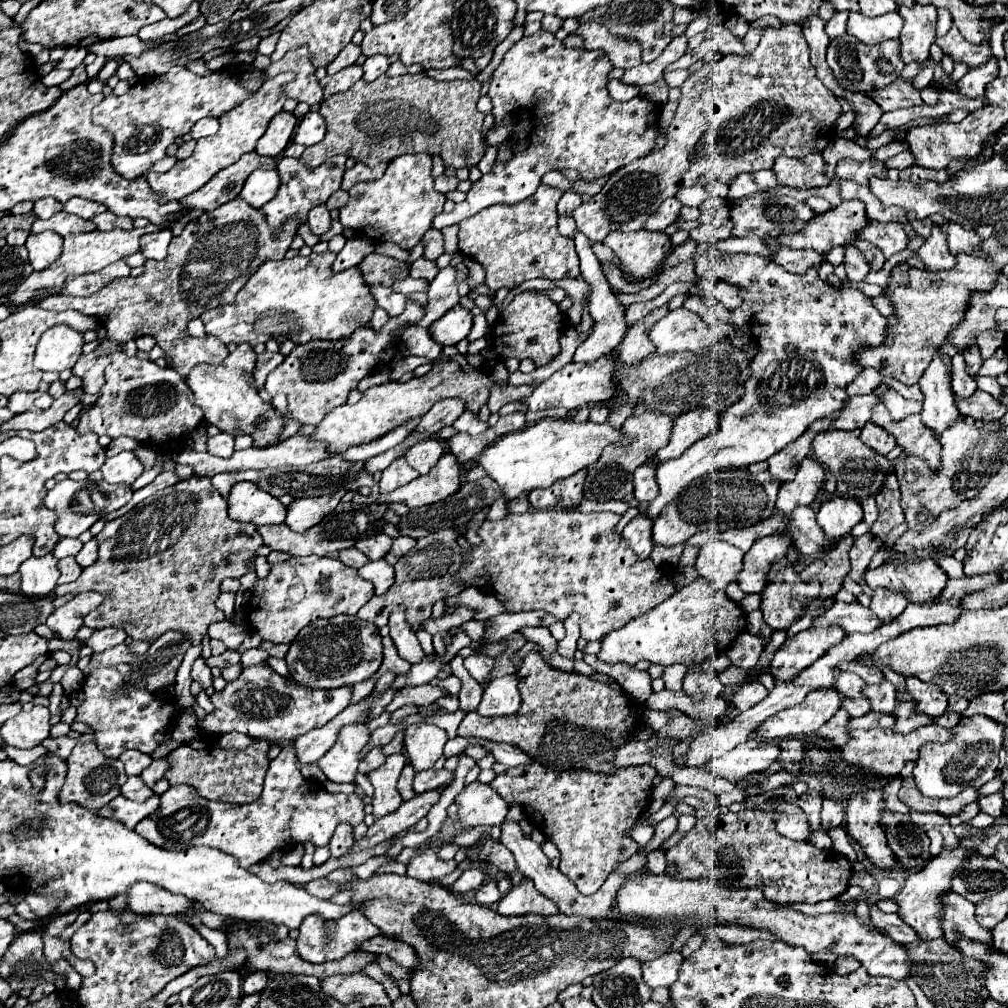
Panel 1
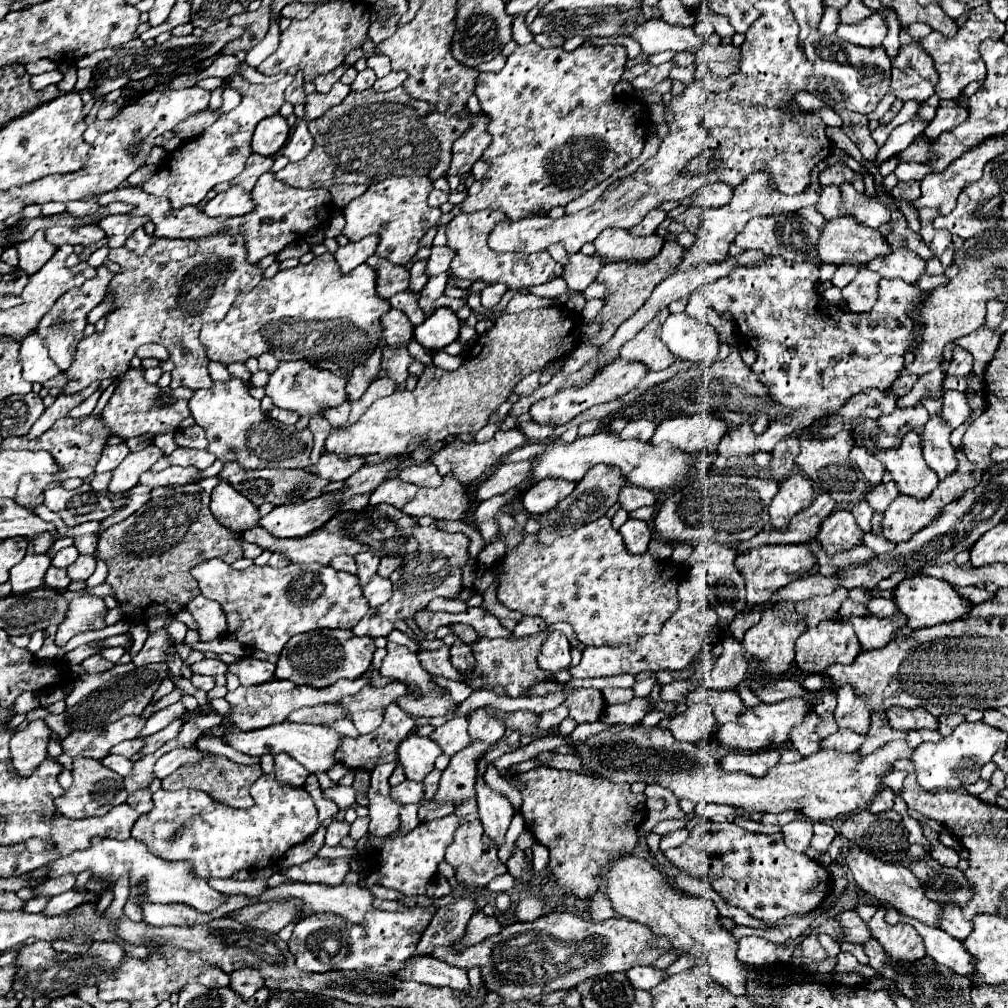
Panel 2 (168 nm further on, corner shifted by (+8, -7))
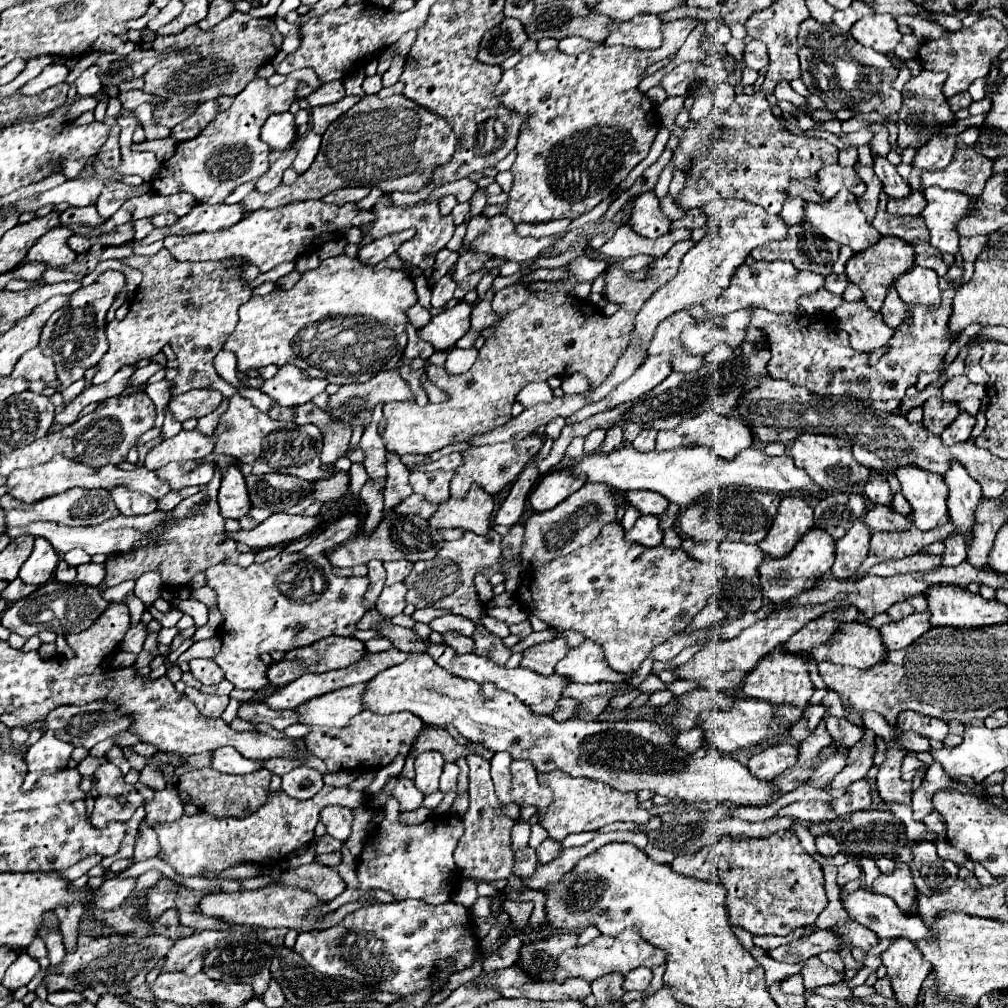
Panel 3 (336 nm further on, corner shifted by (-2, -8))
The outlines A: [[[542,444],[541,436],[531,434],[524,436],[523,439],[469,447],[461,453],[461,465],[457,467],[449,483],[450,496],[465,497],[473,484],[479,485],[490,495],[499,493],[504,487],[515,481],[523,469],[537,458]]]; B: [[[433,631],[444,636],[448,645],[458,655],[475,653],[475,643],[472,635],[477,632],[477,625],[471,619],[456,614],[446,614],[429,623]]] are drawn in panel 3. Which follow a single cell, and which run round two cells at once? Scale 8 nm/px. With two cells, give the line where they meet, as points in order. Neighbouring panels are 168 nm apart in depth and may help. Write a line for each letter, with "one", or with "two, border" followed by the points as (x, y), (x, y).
A: one
B: two, border (444, 636), (451, 630), (471, 638)

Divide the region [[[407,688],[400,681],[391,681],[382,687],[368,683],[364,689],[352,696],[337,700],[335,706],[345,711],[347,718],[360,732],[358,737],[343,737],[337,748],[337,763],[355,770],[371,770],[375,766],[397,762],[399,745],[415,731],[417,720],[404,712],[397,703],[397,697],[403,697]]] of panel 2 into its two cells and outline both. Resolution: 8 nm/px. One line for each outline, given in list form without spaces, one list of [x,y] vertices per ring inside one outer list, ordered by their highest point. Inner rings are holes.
[[[391,681],[382,687],[368,683],[360,692],[337,700],[335,706],[345,711],[347,718],[360,735],[363,735],[378,729],[382,724],[386,706],[406,693],[407,688],[400,681]]]
[[[397,701],[386,706],[383,715],[382,724],[374,732],[359,735],[358,737],[343,737],[337,748],[337,763],[344,764],[347,768],[355,770],[371,770],[375,766],[381,766],[385,763],[397,762],[399,745],[407,738],[408,735],[415,731],[417,720],[410,714],[404,712]]]

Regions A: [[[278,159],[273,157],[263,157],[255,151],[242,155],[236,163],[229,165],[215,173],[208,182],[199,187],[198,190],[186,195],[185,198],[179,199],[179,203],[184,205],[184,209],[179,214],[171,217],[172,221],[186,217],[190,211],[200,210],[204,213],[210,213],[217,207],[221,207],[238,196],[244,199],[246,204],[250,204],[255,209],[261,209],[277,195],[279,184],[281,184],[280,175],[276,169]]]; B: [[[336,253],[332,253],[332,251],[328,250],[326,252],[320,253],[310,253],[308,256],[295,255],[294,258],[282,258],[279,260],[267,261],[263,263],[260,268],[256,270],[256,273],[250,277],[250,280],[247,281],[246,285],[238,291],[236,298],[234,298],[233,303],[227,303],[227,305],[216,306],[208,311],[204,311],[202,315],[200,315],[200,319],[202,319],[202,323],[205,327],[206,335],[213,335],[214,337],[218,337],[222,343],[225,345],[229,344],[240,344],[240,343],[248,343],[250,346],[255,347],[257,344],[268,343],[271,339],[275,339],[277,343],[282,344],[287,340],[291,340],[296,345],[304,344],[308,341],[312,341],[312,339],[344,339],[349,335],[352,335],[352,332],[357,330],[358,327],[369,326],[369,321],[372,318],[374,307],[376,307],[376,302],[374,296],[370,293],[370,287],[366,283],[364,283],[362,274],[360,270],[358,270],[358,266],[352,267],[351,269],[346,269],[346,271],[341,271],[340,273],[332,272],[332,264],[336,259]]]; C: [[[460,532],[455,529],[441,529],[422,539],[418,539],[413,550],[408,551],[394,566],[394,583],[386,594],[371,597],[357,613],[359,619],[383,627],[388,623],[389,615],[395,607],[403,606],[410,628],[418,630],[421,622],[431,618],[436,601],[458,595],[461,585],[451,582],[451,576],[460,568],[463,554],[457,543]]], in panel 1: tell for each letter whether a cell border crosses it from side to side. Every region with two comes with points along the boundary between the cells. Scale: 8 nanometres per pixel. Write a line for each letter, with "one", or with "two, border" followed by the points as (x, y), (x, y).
A: two, border (275, 168), (258, 167), (255, 169), (245, 179), (239, 195)
B: one
C: one

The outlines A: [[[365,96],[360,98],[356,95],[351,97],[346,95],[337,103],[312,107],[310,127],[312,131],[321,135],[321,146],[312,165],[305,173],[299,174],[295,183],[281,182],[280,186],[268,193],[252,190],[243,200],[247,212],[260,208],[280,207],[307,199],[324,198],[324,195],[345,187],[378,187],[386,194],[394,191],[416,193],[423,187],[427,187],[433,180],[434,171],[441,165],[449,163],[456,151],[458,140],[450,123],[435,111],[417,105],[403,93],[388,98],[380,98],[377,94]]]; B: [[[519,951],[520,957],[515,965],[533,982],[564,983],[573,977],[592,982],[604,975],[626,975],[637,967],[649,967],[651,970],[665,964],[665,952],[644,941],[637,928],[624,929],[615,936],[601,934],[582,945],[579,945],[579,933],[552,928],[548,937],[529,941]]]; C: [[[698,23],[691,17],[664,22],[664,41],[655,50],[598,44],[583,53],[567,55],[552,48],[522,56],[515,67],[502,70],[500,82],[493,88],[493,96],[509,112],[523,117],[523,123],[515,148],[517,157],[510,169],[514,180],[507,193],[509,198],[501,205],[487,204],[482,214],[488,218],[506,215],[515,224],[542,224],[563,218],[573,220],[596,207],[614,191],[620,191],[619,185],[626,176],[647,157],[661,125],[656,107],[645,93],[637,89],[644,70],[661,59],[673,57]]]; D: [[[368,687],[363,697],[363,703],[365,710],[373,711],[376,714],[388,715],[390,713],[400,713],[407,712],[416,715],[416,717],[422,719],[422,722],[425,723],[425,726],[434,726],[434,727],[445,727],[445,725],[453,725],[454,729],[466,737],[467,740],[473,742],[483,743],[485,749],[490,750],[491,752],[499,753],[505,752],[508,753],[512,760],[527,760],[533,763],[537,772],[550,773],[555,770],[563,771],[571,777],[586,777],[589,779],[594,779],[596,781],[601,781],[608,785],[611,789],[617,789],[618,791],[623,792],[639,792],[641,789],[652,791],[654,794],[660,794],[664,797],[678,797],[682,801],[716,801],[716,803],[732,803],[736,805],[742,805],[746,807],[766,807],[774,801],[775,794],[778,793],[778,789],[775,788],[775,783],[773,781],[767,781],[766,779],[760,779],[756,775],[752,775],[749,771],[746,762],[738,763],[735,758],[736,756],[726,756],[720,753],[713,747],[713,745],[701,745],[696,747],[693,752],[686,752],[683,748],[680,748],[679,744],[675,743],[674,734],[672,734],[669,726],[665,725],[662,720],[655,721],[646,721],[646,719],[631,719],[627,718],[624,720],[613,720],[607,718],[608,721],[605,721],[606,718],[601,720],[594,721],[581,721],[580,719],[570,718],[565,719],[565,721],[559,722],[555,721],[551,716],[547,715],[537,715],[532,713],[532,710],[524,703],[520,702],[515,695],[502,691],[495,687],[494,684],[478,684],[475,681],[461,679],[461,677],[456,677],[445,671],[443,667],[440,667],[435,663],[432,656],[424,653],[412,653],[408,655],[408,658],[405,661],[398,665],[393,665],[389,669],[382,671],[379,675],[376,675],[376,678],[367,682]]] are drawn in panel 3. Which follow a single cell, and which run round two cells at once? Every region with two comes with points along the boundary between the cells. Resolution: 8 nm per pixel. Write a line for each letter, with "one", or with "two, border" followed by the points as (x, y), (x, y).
A: two, border (360, 100), (340, 114), (325, 129), (322, 135)
B: one
C: one
D: one

